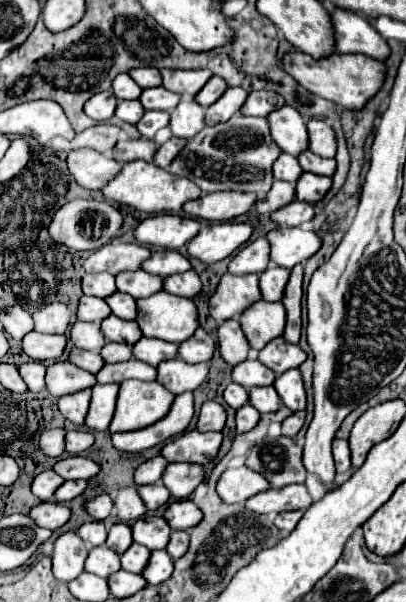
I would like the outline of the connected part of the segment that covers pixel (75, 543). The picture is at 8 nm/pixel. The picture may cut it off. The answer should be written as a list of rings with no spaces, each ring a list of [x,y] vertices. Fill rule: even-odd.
[[[72,531],[62,533],[54,541],[54,553],[52,553],[52,573],[56,579],[68,583],[76,579],[84,571],[84,561],[88,555],[86,543]]]

